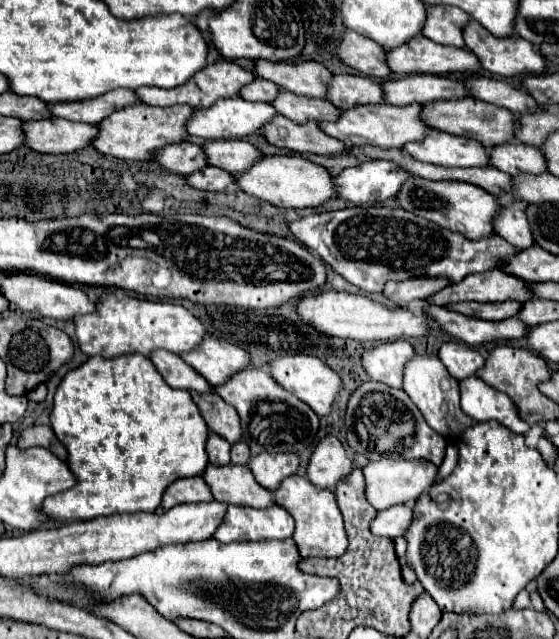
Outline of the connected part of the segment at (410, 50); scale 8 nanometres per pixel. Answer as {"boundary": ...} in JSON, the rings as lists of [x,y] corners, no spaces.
{"boundary":[[[416,36],[400,48],[388,48],[388,68],[396,74],[474,74],[480,62],[470,50],[440,46]]]}

